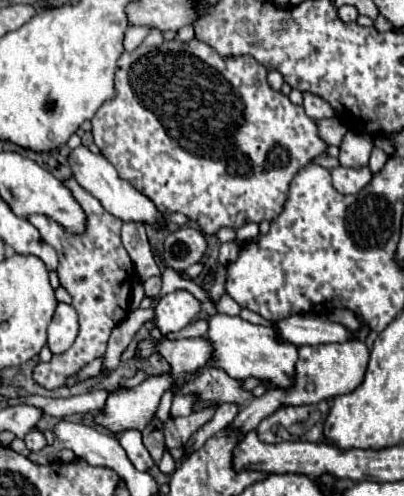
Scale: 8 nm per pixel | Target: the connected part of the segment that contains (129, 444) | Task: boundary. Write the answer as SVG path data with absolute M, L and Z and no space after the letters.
M131 431L121 435L121 447L125 449L129 461L135 465L137 471L149 471L153 467L153 461L141 441L141 431Z

